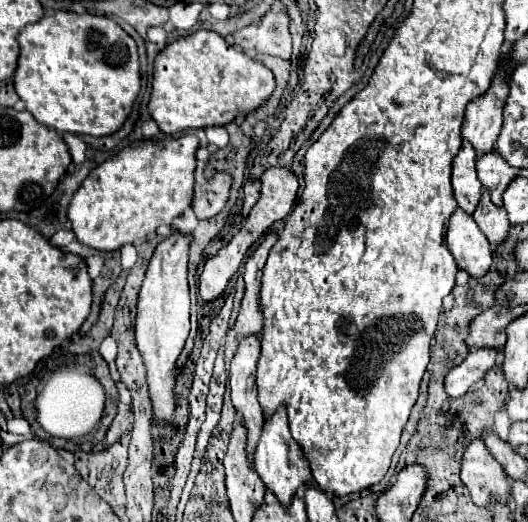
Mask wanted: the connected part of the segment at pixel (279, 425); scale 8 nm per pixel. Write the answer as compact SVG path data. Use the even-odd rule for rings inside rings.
M280 408L274 412L274 416L264 424L258 448L254 452L254 468L258 472L258 476L262 478L262 482L266 484L266 488L280 500L280 504L288 506L294 498L294 490L298 490L300 486L310 486L314 484L314 478L310 474L310 466L306 462L306 458L300 452L300 446L294 442L294 438L290 436L288 430L288 418L286 418L286 410Z

